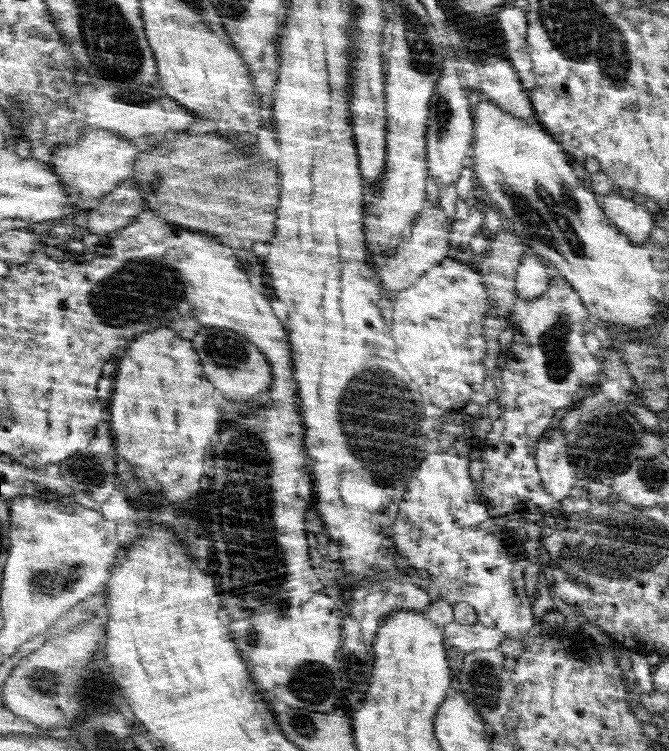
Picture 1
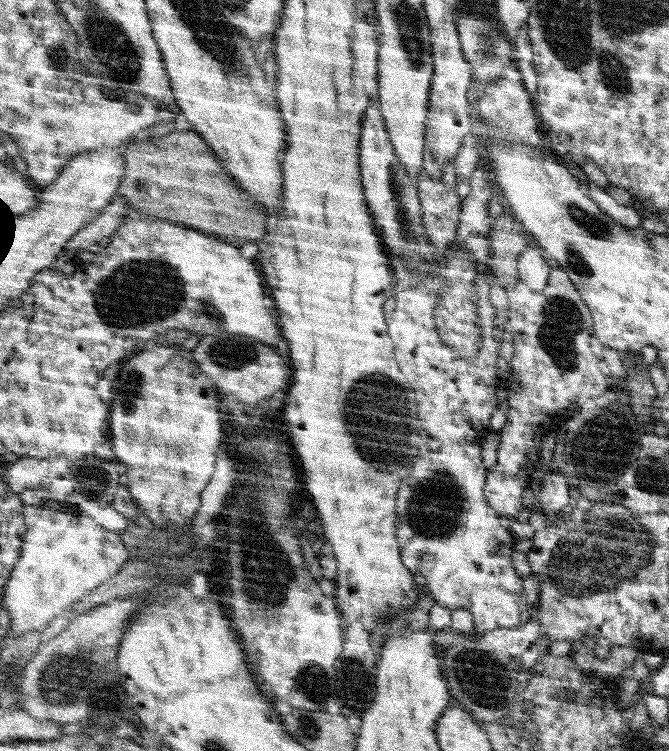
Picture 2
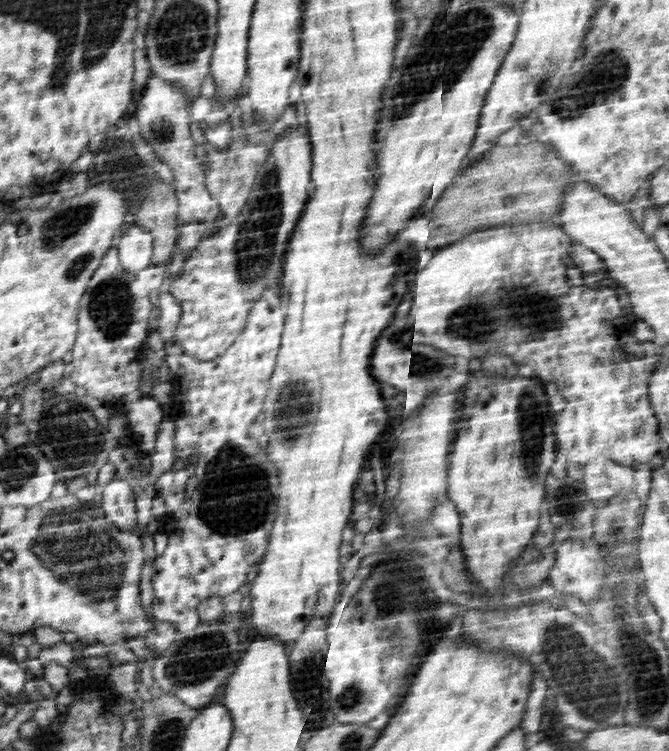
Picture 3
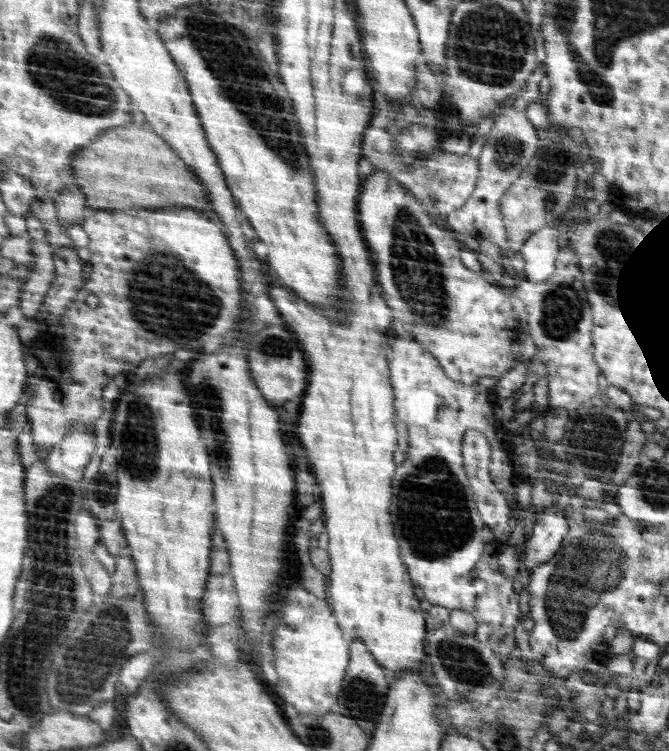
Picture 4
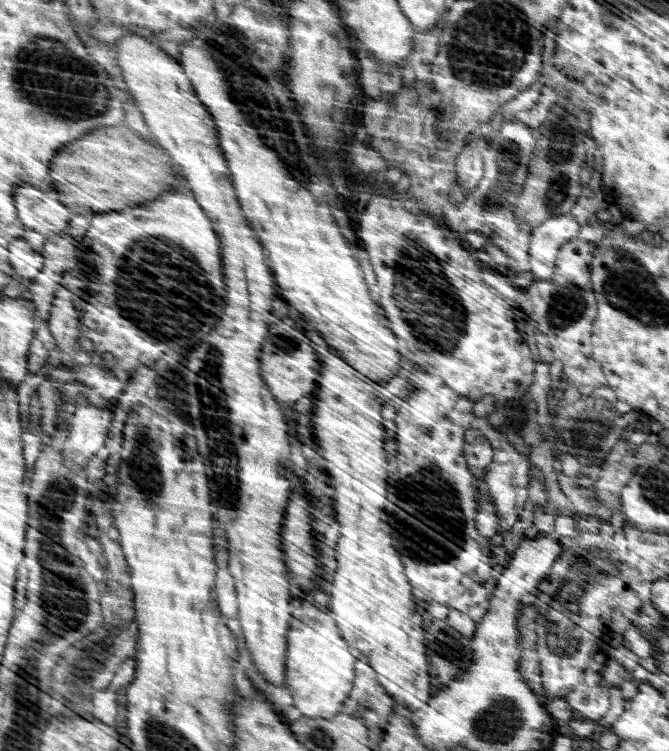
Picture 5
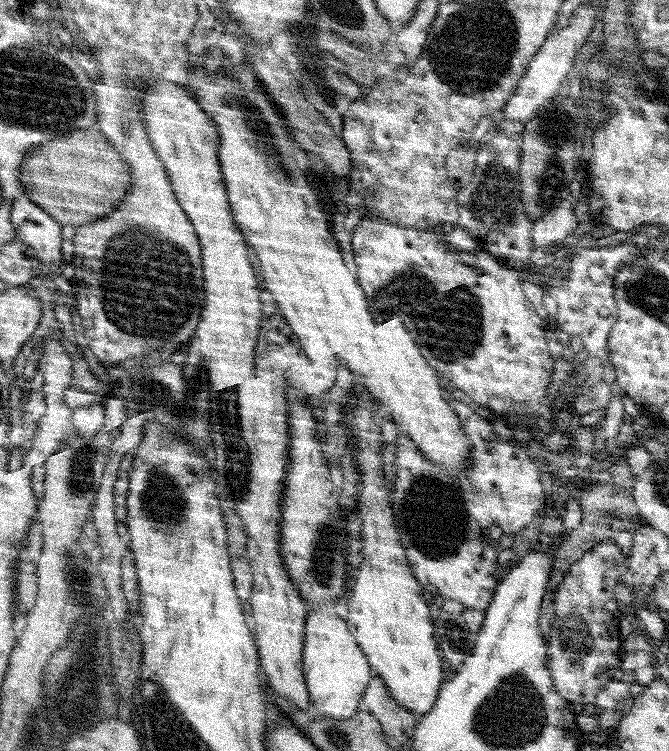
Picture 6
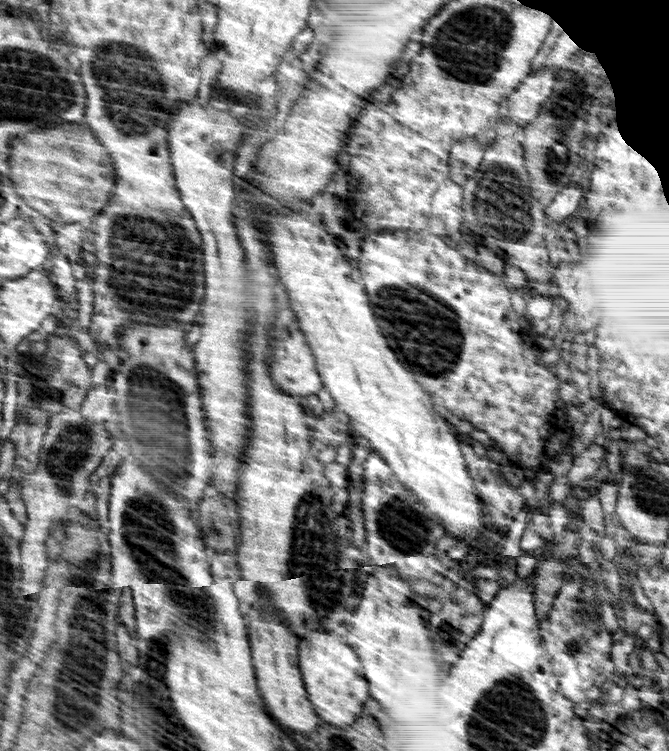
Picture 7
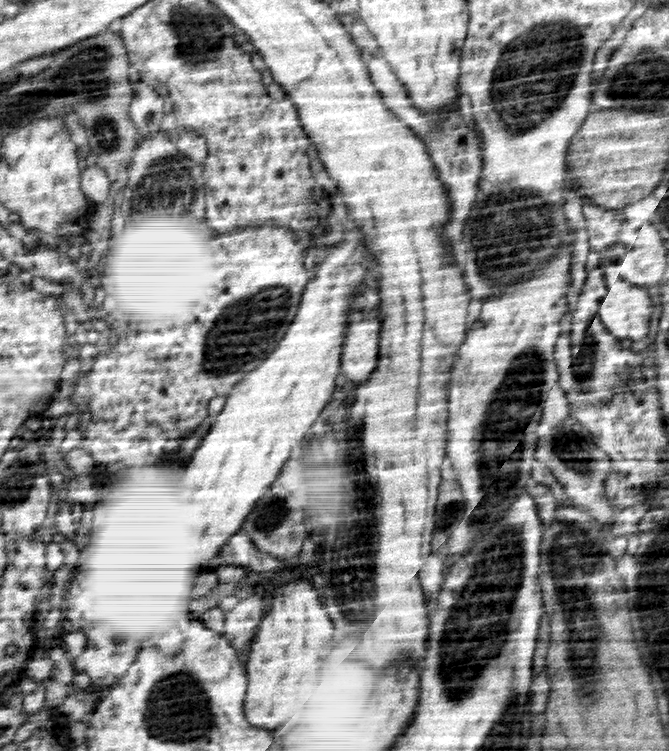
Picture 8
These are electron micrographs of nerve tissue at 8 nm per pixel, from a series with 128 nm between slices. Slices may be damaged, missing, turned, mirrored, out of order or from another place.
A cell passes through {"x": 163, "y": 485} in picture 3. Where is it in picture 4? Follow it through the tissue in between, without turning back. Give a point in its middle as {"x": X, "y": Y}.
{"x": 493, "y": 509}

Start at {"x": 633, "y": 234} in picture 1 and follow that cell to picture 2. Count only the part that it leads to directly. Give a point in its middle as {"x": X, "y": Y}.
{"x": 623, "y": 214}

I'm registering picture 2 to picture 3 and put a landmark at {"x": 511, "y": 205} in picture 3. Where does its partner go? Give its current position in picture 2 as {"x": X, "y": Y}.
{"x": 154, "y": 192}

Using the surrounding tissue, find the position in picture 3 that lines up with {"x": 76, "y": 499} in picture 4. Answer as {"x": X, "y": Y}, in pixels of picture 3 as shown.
{"x": 589, "y": 512}

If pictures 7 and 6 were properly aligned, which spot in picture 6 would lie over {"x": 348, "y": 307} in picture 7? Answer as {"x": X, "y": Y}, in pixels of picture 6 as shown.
{"x": 345, "y": 311}

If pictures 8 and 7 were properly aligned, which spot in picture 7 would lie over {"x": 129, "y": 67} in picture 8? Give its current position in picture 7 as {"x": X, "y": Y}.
{"x": 537, "y": 78}

